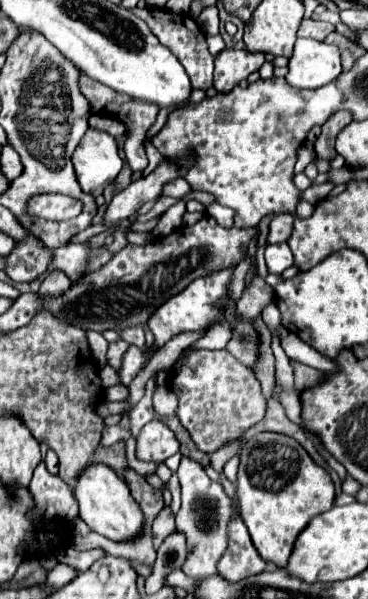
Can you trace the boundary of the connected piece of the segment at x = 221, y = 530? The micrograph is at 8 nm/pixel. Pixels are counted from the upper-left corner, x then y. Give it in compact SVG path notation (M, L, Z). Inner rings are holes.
M185 456L181 460L177 476L181 482L181 510L175 514L175 528L177 532L185 534L189 546L189 558L185 560L185 566L181 570L195 582L199 582L207 576L217 574L217 562L227 550L229 522L233 520L233 514L237 514L237 508L233 500L223 492L223 486L219 482L213 482L203 472L203 466L199 462Z

